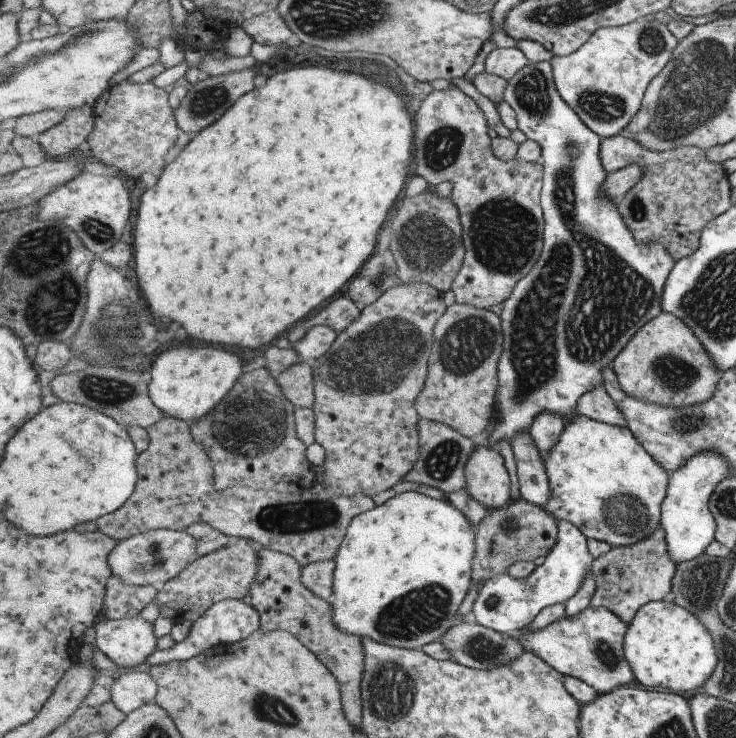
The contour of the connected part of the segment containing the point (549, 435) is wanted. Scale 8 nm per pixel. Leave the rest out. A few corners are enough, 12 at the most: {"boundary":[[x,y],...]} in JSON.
{"boundary":[[543,411],[530,426],[545,463],[566,421]]}

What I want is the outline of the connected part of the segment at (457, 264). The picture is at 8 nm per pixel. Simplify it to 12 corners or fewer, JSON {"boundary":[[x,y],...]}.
{"boundary":[[421,192],[391,218],[403,284],[442,293],[464,268],[460,210]]}

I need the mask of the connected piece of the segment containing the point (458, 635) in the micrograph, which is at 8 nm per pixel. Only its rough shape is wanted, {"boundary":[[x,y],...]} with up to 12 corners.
{"boundary":[[479,623],[453,626],[439,641],[453,660],[487,670],[526,651]]}

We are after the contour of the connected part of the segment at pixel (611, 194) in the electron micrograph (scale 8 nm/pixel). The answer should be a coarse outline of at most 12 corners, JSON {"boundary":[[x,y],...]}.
{"boundary":[[633,164],[609,173],[600,192],[617,205],[648,168]]}

